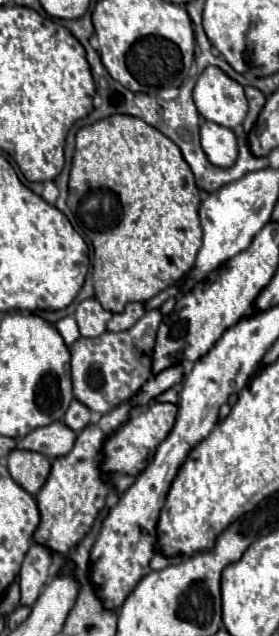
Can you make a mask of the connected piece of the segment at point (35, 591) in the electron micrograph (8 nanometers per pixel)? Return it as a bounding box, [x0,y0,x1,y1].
[20,543,52,605]

